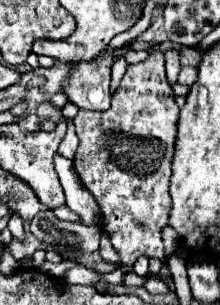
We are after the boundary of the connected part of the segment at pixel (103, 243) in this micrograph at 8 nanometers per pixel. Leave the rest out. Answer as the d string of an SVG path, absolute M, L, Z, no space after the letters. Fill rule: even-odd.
M102 233L102 239L100 239L100 255L106 259L106 261L118 261L118 255L110 243L110 237L106 233Z

